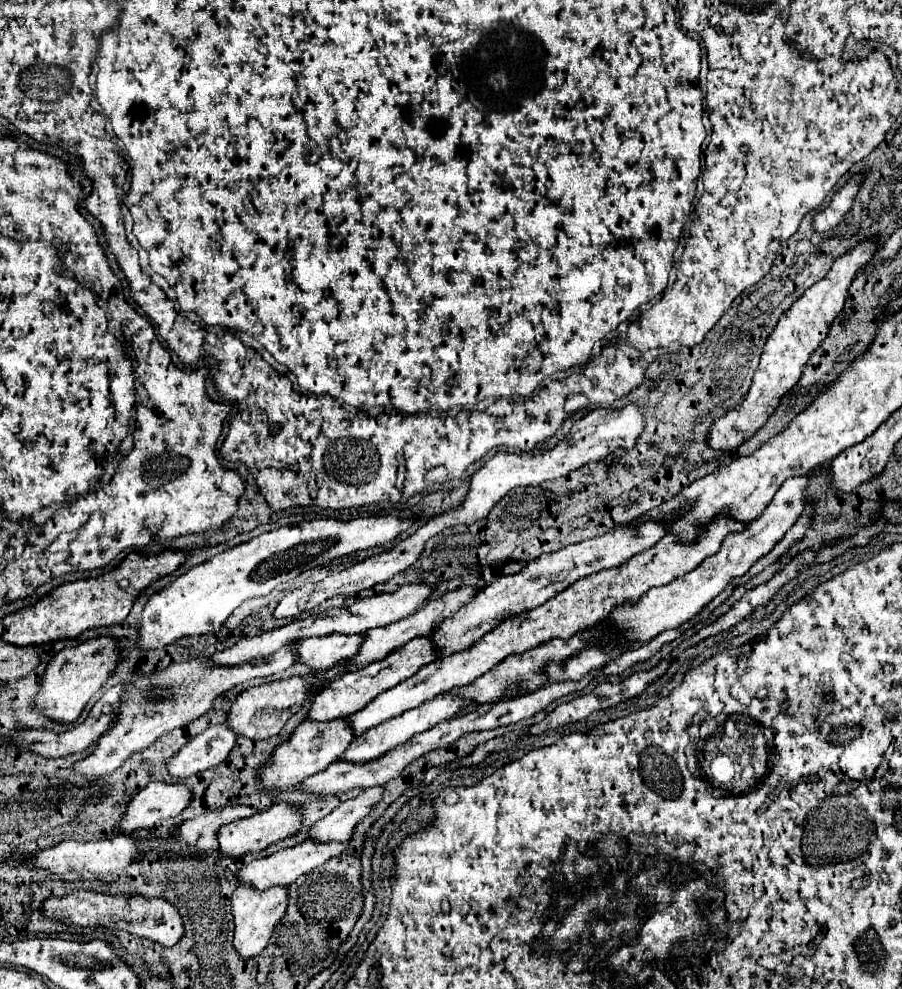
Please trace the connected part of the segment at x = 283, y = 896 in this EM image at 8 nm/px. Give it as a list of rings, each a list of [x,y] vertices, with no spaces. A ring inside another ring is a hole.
[[[246,883],[238,885],[238,889],[232,895],[232,913],[234,913],[234,923],[236,923],[234,947],[244,959],[256,957],[266,949],[276,923],[286,913],[286,907],[288,907],[288,887],[274,885],[264,891],[258,891],[258,889],[250,889],[250,885]]]

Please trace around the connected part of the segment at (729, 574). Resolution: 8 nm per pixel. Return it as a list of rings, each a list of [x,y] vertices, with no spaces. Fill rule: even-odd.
[[[810,475],[792,477],[792,479],[784,481],[782,487],[778,489],[778,493],[774,495],[772,503],[764,509],[764,513],[756,521],[748,523],[748,527],[742,533],[730,533],[724,539],[724,543],[716,555],[704,559],[694,571],[686,573],[684,577],[678,577],[670,585],[650,589],[648,593],[642,595],[642,599],[638,603],[634,603],[634,605],[628,603],[628,605],[616,607],[606,621],[612,621],[612,625],[624,633],[624,637],[632,639],[632,645],[628,645],[628,649],[636,649],[638,645],[648,643],[658,633],[662,633],[666,629],[676,629],[676,625],[682,625],[688,619],[692,619],[718,593],[722,593],[730,585],[732,579],[744,575],[760,557],[770,553],[770,549],[776,545],[776,541],[780,541],[780,537],[784,537],[784,533],[802,515],[802,511],[806,507],[806,499],[808,499],[808,491],[806,491],[808,481],[810,481]]]

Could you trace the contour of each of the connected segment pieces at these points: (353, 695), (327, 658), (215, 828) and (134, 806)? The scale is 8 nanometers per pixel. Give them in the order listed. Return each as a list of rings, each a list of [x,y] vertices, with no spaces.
[[[430,637],[412,639],[408,645],[396,649],[392,655],[388,655],[380,661],[374,661],[372,665],[366,665],[364,669],[346,673],[344,677],[338,677],[336,681],[332,681],[330,687],[322,689],[314,697],[308,721],[330,721],[330,719],[336,719],[336,717],[348,717],[348,715],[364,709],[376,695],[392,689],[394,685],[398,685],[404,679],[410,679],[418,669],[436,661],[438,657],[440,657],[440,653],[438,653],[436,645],[432,645]]]
[[[332,633],[328,637],[308,637],[298,643],[298,663],[308,665],[310,669],[328,669],[342,659],[354,657],[362,641],[364,633]]]
[[[238,803],[226,805],[220,811],[204,813],[200,817],[184,821],[180,839],[184,845],[214,851],[216,849],[216,833],[220,831],[220,827],[230,825],[232,821],[242,821],[244,817],[252,817],[256,813],[258,813],[258,809],[252,809],[248,805],[238,805]]]
[[[148,783],[126,807],[122,829],[152,829],[156,821],[178,817],[192,803],[192,789],[182,783]]]

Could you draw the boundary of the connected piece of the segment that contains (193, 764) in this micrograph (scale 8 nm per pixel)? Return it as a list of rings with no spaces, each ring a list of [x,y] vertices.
[[[214,725],[190,739],[174,757],[166,761],[166,767],[170,769],[172,777],[190,777],[226,761],[234,745],[236,733],[226,729],[226,725]]]

